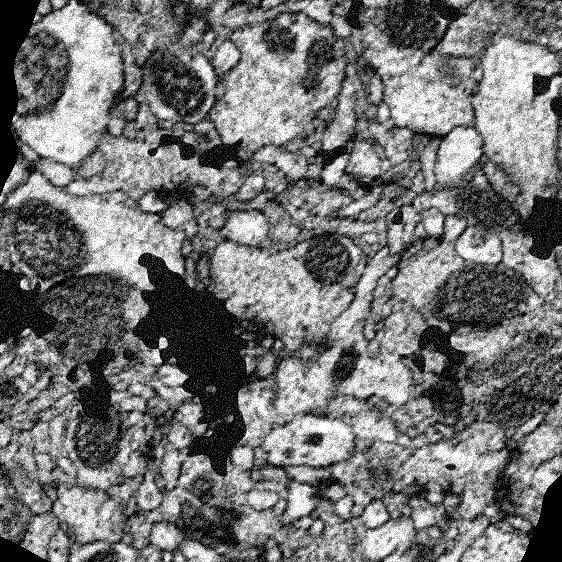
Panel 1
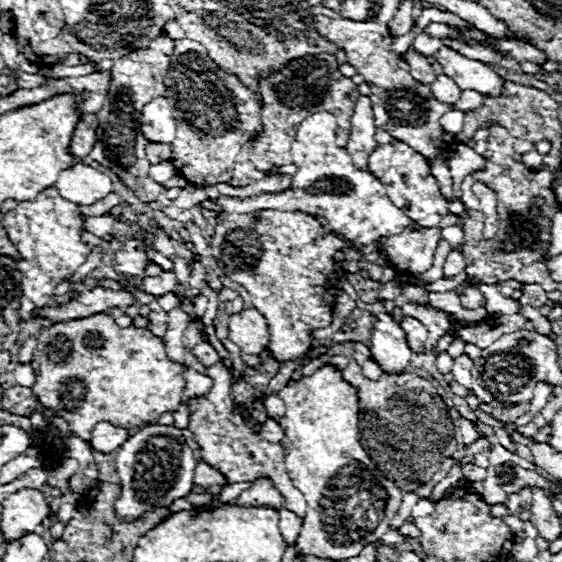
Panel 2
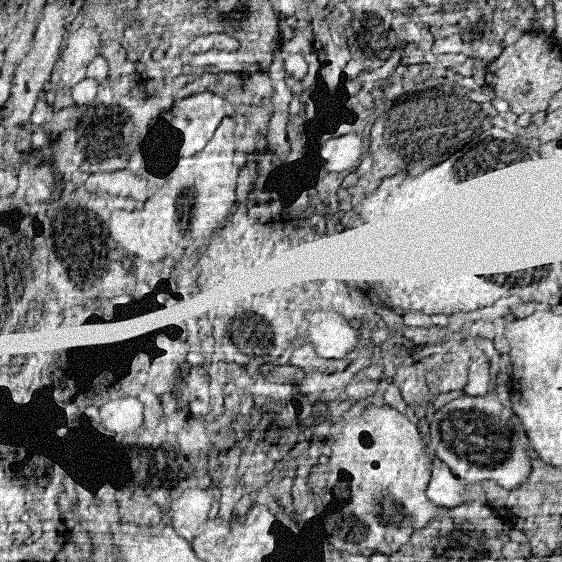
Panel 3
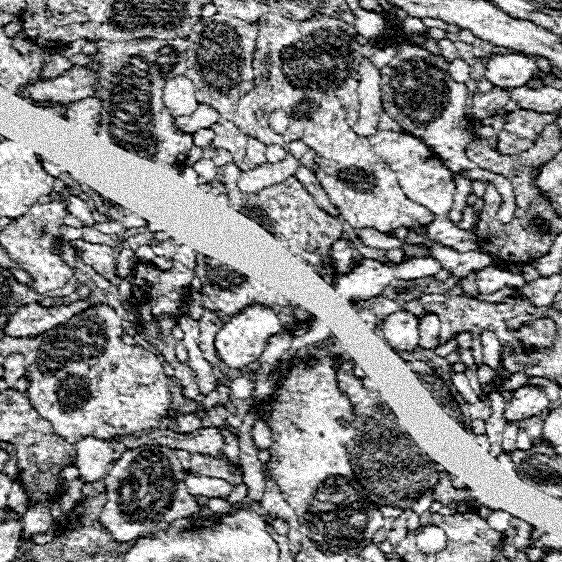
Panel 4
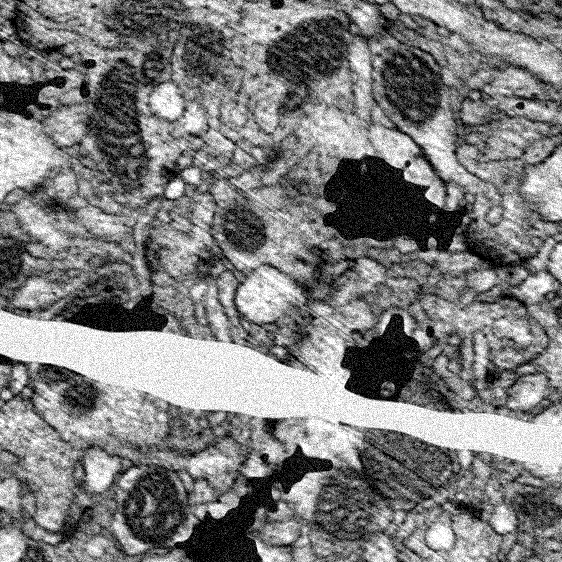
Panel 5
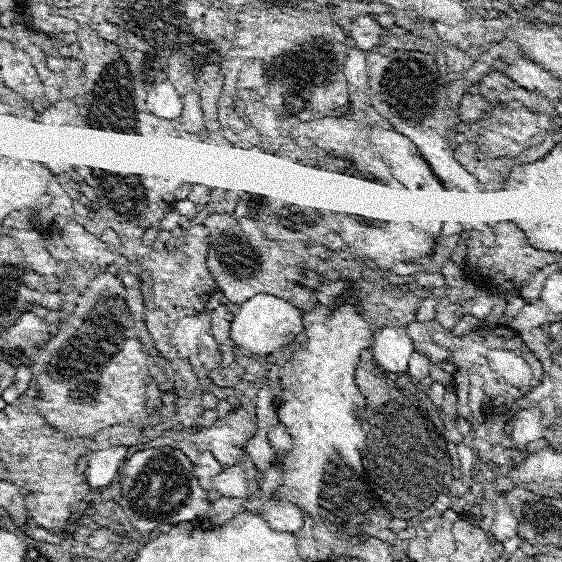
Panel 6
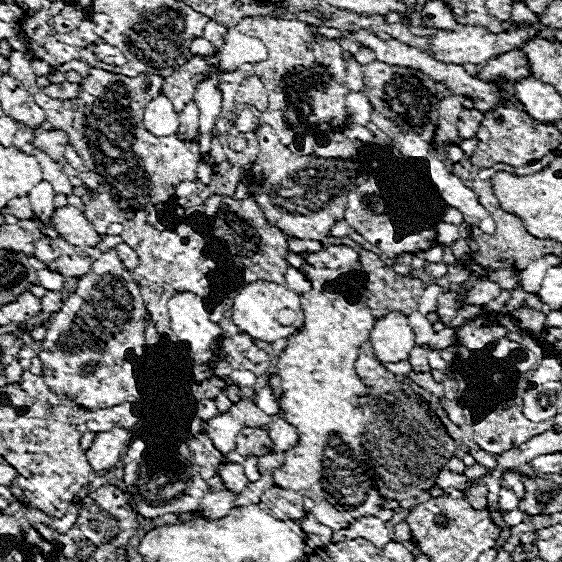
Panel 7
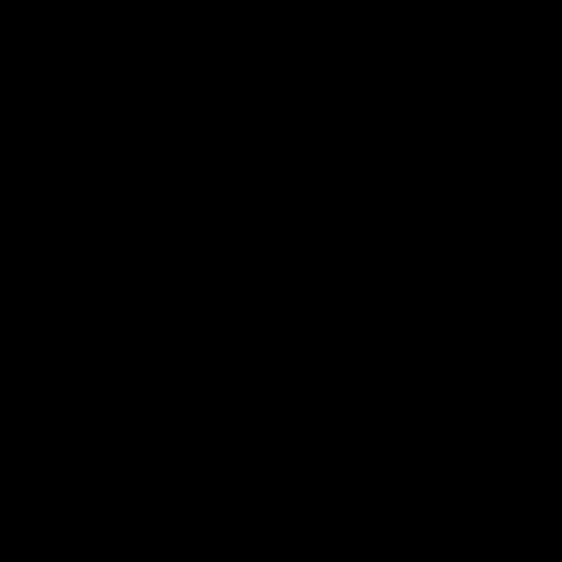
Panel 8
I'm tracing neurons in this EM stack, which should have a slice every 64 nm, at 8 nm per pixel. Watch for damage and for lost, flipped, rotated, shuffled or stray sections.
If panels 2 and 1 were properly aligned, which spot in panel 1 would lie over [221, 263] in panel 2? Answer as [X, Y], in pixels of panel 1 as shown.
[325, 236]

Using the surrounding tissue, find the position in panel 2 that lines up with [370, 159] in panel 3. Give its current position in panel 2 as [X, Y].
[381, 373]

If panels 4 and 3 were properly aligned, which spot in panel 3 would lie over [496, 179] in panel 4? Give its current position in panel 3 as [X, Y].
[194, 51]

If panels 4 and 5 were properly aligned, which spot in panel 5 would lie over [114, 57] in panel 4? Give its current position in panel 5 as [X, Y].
[103, 61]

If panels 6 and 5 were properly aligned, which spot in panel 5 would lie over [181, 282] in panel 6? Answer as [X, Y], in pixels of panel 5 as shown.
[186, 247]

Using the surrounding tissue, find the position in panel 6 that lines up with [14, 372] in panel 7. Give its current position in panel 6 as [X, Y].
[12, 394]

